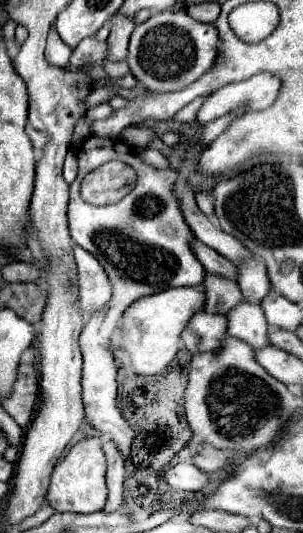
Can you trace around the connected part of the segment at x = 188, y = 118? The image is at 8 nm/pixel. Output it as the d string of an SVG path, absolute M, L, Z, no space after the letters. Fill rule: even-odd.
M205 96L193 100L193 102L187 104L183 110L179 110L179 112L173 116L173 120L179 122L179 124L189 124L189 122L193 122L193 120L195 120L195 114L197 114L197 110L199 110L199 106L203 104L203 100L205 100Z

